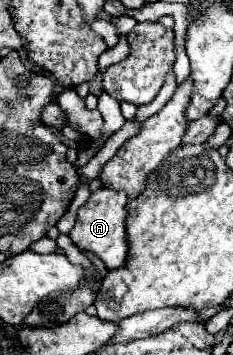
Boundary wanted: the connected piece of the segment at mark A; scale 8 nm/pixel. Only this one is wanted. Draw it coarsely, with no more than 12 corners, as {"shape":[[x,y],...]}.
{"shape":[[91,192],[69,238],[107,270],[127,258],[125,192]]}

